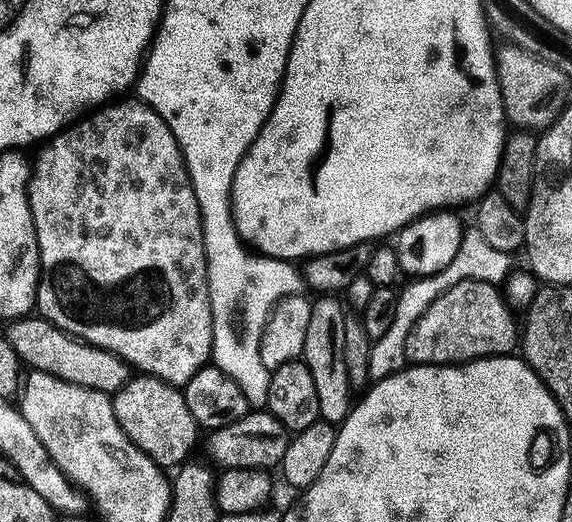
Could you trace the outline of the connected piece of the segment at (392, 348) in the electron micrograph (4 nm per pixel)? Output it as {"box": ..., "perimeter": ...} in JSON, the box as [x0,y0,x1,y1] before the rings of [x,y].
{"box":[371,228,514,380],"perimeter":[[[474,228],[469,229],[464,235],[458,256],[454,256],[454,264],[450,264],[450,268],[446,268],[446,272],[438,272],[438,276],[409,281],[407,283],[409,286],[405,290],[399,291],[397,319],[394,320],[394,324],[391,325],[390,332],[387,332],[385,338],[377,341],[372,348],[371,377],[376,380],[389,378],[409,365],[406,356],[408,337],[418,324],[418,320],[422,320],[422,316],[426,316],[426,312],[430,308],[430,304],[434,304],[434,300],[438,300],[450,288],[463,282],[488,282],[491,286],[507,283],[514,274],[512,262],[514,262],[513,255],[503,254],[490,248],[490,243],[483,238],[482,232],[478,232]]]}

